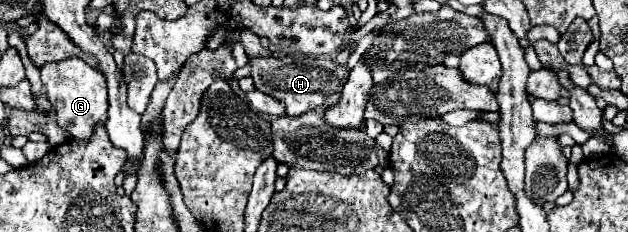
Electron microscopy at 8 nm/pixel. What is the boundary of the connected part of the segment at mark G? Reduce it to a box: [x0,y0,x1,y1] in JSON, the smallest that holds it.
[40,58,107,140]

